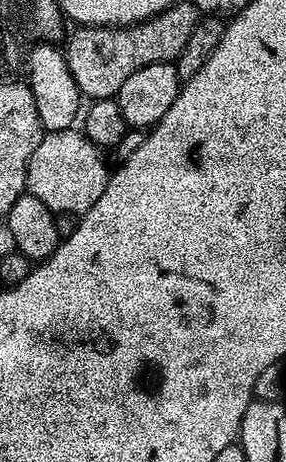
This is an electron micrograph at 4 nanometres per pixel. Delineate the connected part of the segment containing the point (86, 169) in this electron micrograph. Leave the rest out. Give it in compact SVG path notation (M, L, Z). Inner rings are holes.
M84 130L48 132L39 141L39 149L29 162L25 174L25 186L28 194L39 197L43 205L47 205L58 216L73 215L80 217L85 214L103 193L109 184L111 167L105 164L102 148L96 147L86 136Z

